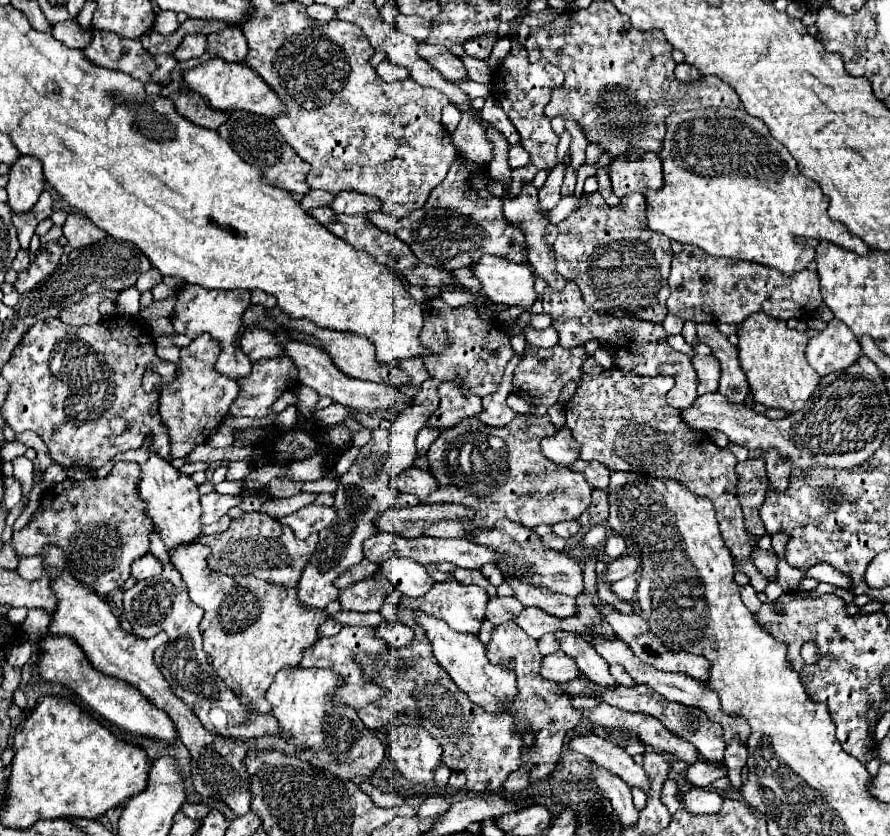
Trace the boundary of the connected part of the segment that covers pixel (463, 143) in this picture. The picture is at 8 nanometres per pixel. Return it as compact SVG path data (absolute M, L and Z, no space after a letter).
M463 115L457 131L451 135L453 145L459 155L469 159L471 163L489 163L493 157L493 143L485 139L485 131L481 131L481 123L473 119L473 115Z

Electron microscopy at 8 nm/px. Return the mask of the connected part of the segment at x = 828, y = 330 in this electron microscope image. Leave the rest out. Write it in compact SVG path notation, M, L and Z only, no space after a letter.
M833 319L823 331L811 337L807 345L807 359L821 377L851 367L859 355L861 347L857 337L839 319Z

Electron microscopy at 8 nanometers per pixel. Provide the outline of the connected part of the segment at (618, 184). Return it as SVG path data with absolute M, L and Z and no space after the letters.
M645 153L639 161L633 161L625 155L613 157L609 163L609 177L617 197L625 197L633 191L657 191L663 187L661 159L655 153Z

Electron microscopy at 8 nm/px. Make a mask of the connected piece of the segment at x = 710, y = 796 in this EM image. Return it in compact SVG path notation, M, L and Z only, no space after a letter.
M687 789L685 791L685 801L683 801L683 809L701 815L701 813L717 813L721 811L721 795L713 789Z

